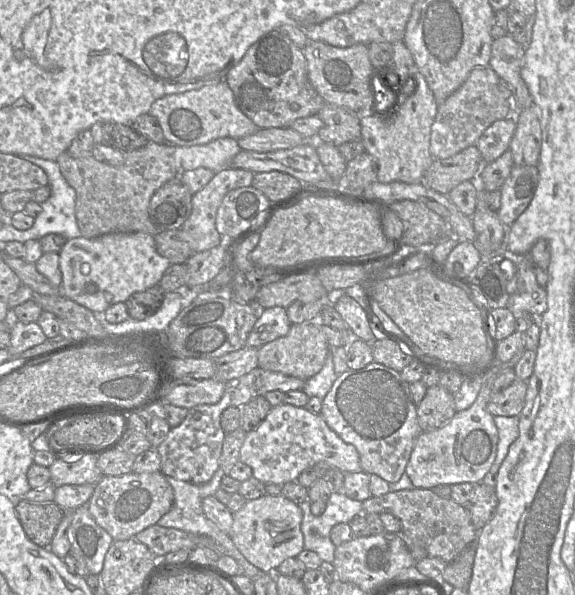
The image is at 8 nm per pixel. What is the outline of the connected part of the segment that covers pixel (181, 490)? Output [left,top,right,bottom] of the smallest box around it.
[157,467,262,578]

